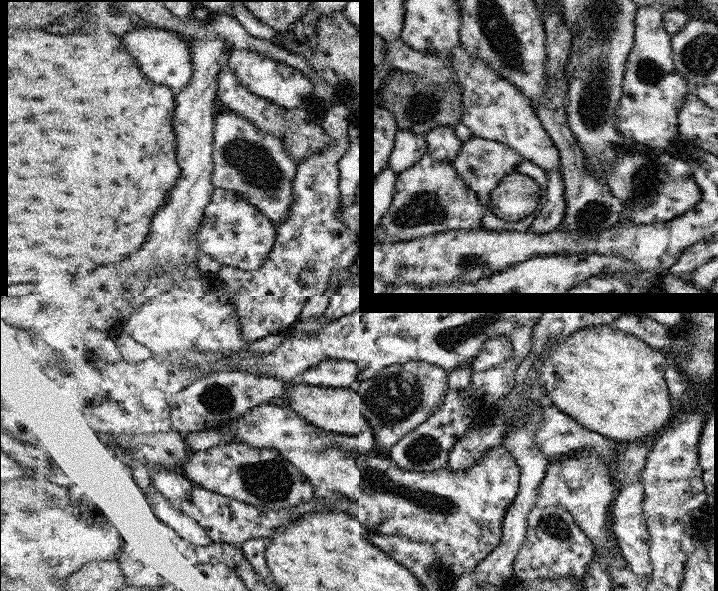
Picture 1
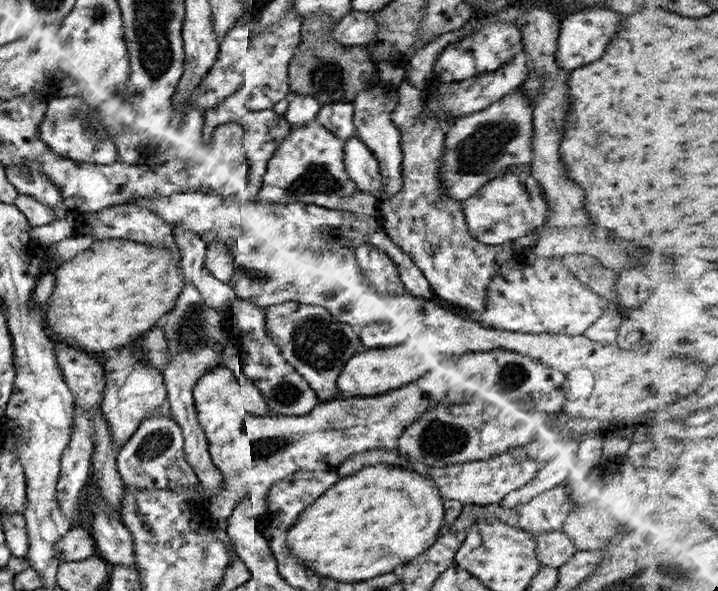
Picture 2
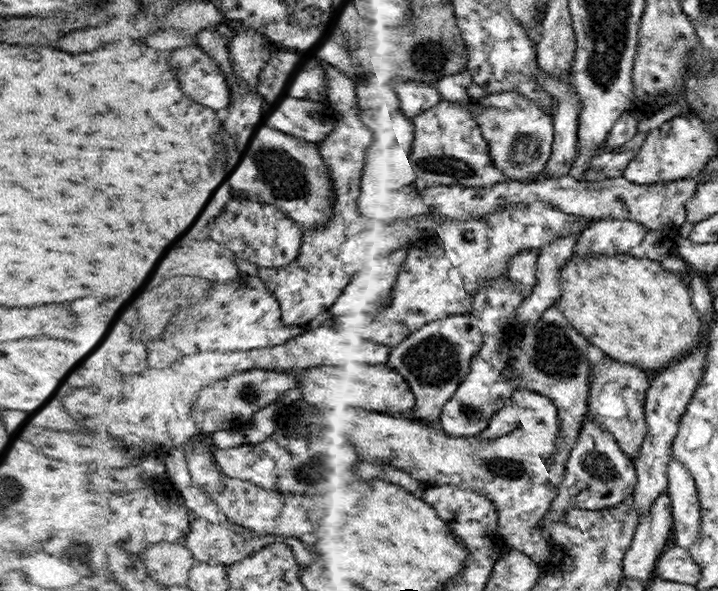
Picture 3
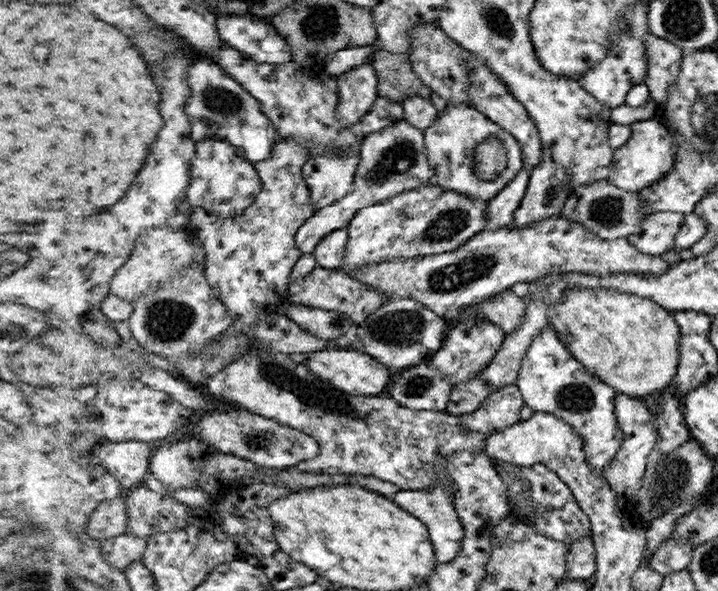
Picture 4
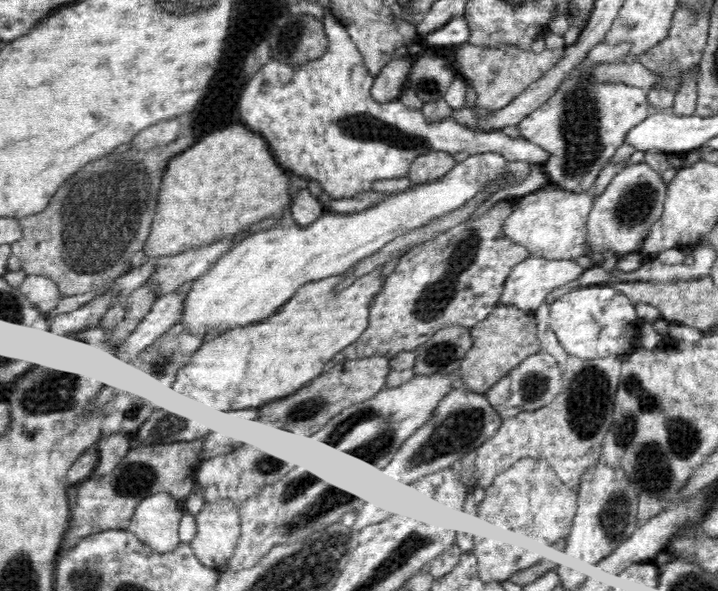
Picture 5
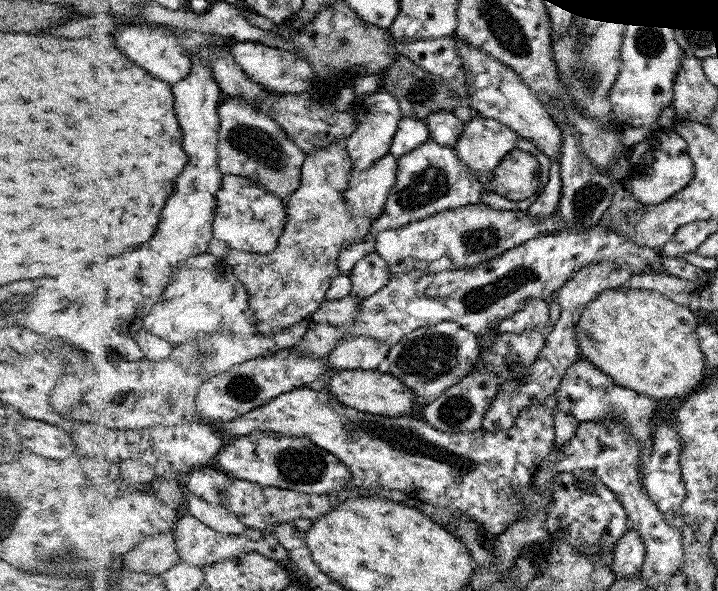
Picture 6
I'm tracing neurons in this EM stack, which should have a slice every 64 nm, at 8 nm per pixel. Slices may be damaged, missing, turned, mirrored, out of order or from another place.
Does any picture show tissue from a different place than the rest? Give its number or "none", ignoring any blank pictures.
5

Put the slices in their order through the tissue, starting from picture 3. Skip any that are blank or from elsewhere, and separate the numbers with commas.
3, 2, 1, 6, 4

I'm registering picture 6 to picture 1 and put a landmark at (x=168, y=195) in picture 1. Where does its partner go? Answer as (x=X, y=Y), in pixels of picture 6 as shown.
(x=180, y=184)

